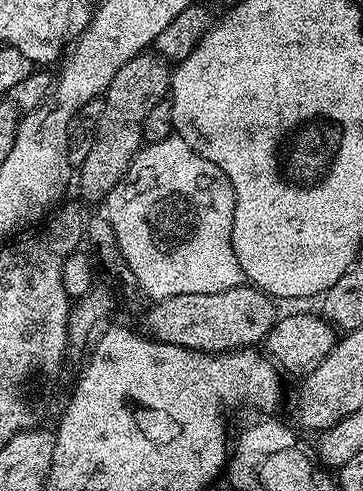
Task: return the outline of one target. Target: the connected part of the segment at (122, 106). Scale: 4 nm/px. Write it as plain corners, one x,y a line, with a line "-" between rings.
143,52
134,56
128,63
123,64
118,69
117,75
110,81
108,89
105,90
102,97
104,107
102,108
102,116
98,120
98,128
94,136
94,145
90,147
90,152
86,156
86,160
82,160
82,164
78,167
78,182
80,178
80,194
79,197
85,203
96,202
107,199
108,194
118,184
118,180
122,180
124,173
130,168
130,164
134,160
134,156
139,152
140,147
145,145
144,133
142,132
142,124
146,124
146,115
149,114
150,108
154,108
154,104
165,101
166,95
170,90
170,66
165,62
159,54
155,52

